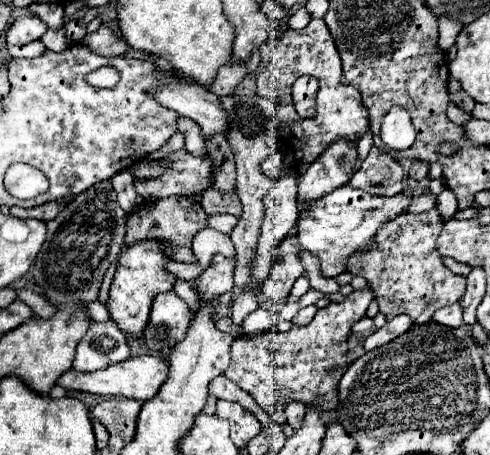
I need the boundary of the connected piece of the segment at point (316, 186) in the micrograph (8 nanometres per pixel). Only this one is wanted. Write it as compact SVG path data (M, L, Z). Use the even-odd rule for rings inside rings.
M346 140L334 142L320 158L312 162L304 176L298 176L298 208L334 192L348 184L352 164L356 160L356 146Z

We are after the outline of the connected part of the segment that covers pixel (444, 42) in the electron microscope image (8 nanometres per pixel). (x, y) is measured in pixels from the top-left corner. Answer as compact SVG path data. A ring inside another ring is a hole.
M440 18L440 48L450 48L460 34L462 24L452 18Z

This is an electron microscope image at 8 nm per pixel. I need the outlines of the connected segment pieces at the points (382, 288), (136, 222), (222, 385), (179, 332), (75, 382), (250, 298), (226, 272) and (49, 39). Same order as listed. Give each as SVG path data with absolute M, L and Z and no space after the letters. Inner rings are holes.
M434 208L424 214L402 214L378 230L376 246L370 252L358 252L348 260L354 276L364 276L376 292L374 300L386 318L406 314L416 326L432 320L438 308L454 304L466 290L466 278L450 272L436 252L436 238L442 232L440 212Z
M178 196L172 198L160 198L160 200L146 200L144 208L130 212L128 220L126 220L126 236L124 236L124 244L132 246L138 240L160 240L170 244L166 248L166 256L174 262L184 262L184 264L196 264L196 256L192 252L192 238L206 228L206 220L208 214L204 212L202 204L200 204L200 196L190 196L192 198L192 208L184 208L180 204Z
M218 376L212 380L212 384L208 386L210 394L214 394L216 398L222 398L222 400L230 400L230 402L238 402L240 406L244 406L246 410L250 410L260 422L262 422L262 428L268 428L272 424L272 420L268 420L268 416L260 410L260 406L252 400L252 396L248 396L244 390L240 390L240 386L232 384L226 376Z
M174 290L162 292L152 302L150 322L144 330L144 344L150 350L168 352L176 342L184 340L192 320L188 304Z
M136 356L128 358L116 366L108 366L104 370L92 372L92 374L78 374L74 370L68 370L64 376L60 376L58 386L66 390L76 390L76 392L88 392L96 396L122 396L122 398L132 398L132 400L150 400L156 396L158 388L164 384L168 378L168 364L164 358L156 356Z
M244 290L234 298L234 302L232 302L232 320L234 320L234 324L242 324L242 320L258 308L256 294L258 294L256 290Z
M216 254L216 258L210 262L210 266L194 280L194 290L204 300L214 300L224 292L230 292L234 286L232 280L234 262L226 258L224 254Z
M60 26L58 30L48 28L40 40L42 40L42 44L46 44L48 50L54 50L54 52L62 52L68 46L66 44L66 34L64 34L64 26Z

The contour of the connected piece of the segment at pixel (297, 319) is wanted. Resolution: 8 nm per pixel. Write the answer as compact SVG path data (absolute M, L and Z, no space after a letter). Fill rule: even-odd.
M306 306L306 308L300 308L298 310L298 314L292 318L292 324L308 324L312 318L314 318L314 314L316 314L316 306Z

